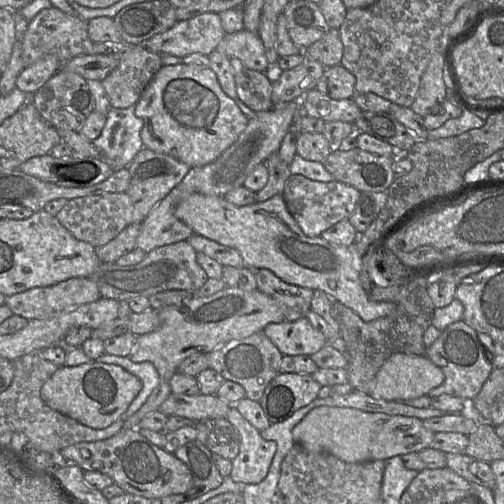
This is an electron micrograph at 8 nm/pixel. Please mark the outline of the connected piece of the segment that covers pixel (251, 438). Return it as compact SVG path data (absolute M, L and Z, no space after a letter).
M230 405L227 420L236 428L240 436L238 455L232 460L231 479L245 484L258 484L268 474L277 450L275 441L267 441L237 410Z

